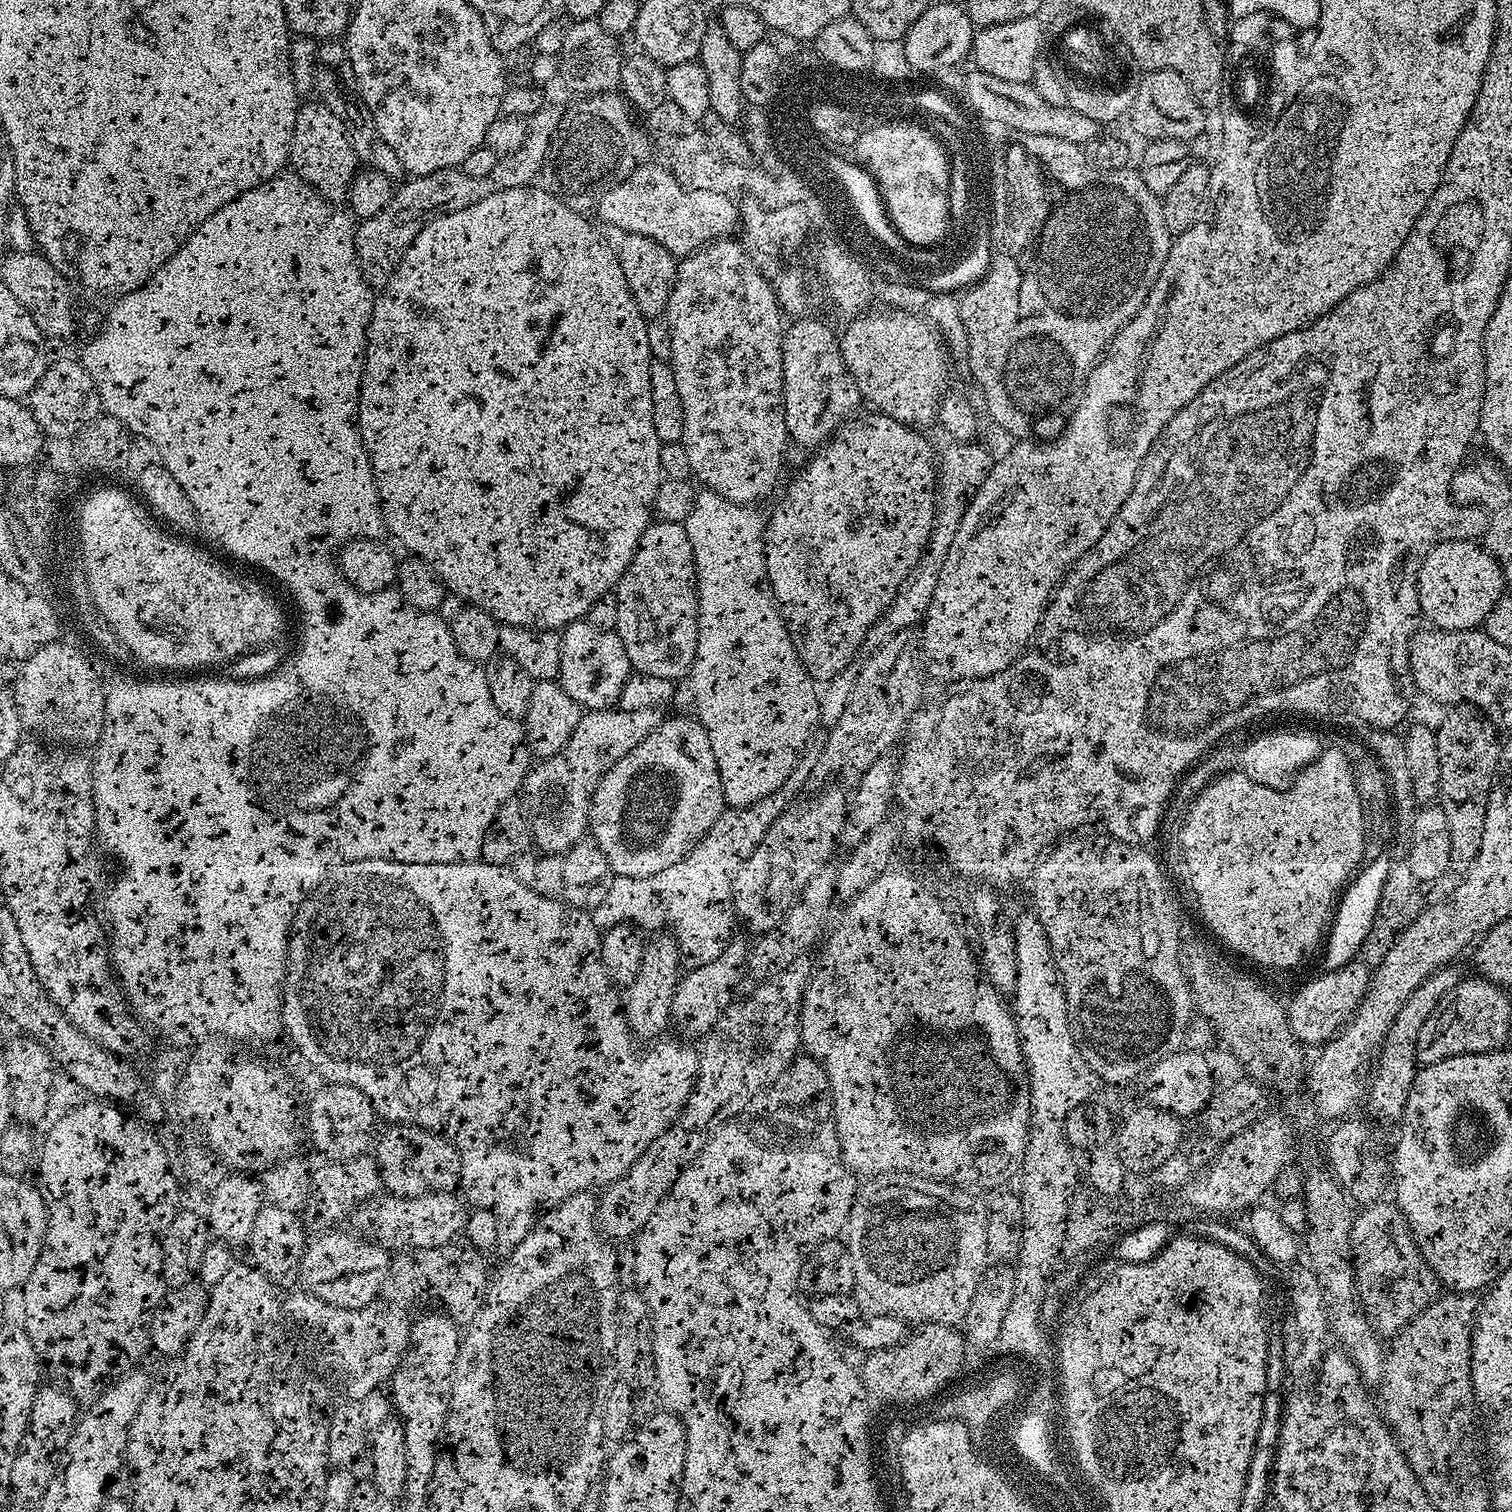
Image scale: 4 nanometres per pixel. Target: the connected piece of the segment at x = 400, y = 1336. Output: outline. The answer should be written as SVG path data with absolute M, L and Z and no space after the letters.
M303 1288L295 1289L287 1296L282 1302L285 1315L302 1326L318 1344L319 1350L328 1358L329 1370L351 1401L362 1402L378 1386L385 1385L408 1352L412 1320L394 1302L377 1298L364 1307L340 1307L324 1302Z

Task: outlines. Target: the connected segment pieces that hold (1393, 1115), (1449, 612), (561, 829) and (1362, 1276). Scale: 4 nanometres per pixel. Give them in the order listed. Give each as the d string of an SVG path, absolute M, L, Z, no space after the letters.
M1456 966L1439 968L1434 975L1426 978L1426 982L1422 982L1422 986L1418 986L1418 990L1414 990L1414 994L1410 994L1410 998L1406 998L1402 1010L1398 1010L1398 1018L1390 1026L1390 1030L1384 1036L1384 1043L1378 1049L1378 1059L1375 1061L1376 1073L1372 1076L1372 1085L1369 1088L1367 1085L1366 1088L1368 1108L1378 1119L1396 1122L1403 1116L1406 1098L1410 1094L1410 1086L1418 1071L1416 1058L1418 1033L1422 1031L1422 1026L1426 1026L1426 1018L1434 1014L1438 1002L1442 1002L1442 998L1446 998L1446 994L1450 994L1450 990L1454 990L1454 986L1458 986L1461 979L1462 973Z
M1457 538L1433 544L1418 574L1418 598L1423 619L1442 632L1479 629L1494 602L1498 602L1505 592L1499 562L1487 548L1471 540Z
M619 706L611 708L594 708L581 715L578 726L574 726L574 734L570 734L570 742L562 746L559 756L546 756L529 767L524 775L522 785L522 807L528 818L528 825L532 831L532 842L544 854L563 854L574 846L574 842L585 839L588 832L590 806L594 798L594 790L598 790L598 782L618 762L618 758L626 758L642 738L646 738L660 724L661 713L654 709L640 709L633 713Z
M1395 1202L1384 1203L1370 1203L1353 1215L1352 1265L1356 1275L1356 1294L1360 1307L1368 1315L1372 1329L1381 1338L1391 1338L1397 1336L1412 1319L1422 1314L1422 1310L1426 1310L1426 1306L1430 1306L1430 1302L1434 1302L1436 1297L1441 1295L1442 1285L1436 1279L1434 1270L1426 1262L1426 1258L1422 1258L1400 1207Z

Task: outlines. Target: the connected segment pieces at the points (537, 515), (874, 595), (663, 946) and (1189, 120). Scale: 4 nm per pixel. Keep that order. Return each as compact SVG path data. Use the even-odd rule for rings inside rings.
M529 186L490 194L490 198L482 198L482 202L474 202L474 206L466 206L466 210L454 210L450 214L434 218L420 231L418 238L414 238L402 262L398 262L390 282L379 289L372 305L372 320L368 324L368 341L364 347L364 373L360 383L360 405L356 411L356 419L360 426L360 437L372 463L372 473L376 479L376 489L380 495L380 505L384 511L387 531L393 532L408 547L407 551L411 555L425 560L442 578L445 589L460 595L465 605L486 610L486 614L490 614L501 624L517 624L523 628L563 630L567 624L585 619L590 606L594 606L598 598L609 595L615 589L638 550L638 542L642 534L648 529L649 524L653 523L654 494L658 494L658 486L662 479L661 443L654 430L654 413L650 410L650 366L653 357L647 337L649 321L638 310L634 302L634 294L630 294L630 286L626 286L626 274L622 274L622 262L618 262L615 247L611 243L608 245L596 233L595 226L586 217L587 215L576 212L569 204L561 202L551 192L545 192L543 187Z
M886 414L861 415L847 421L825 443L815 449L808 460L808 465L793 478L784 492L784 501L780 504L780 512L767 517L764 525L764 553L766 554L766 574L770 578L772 593L780 606L788 632L792 636L792 645L798 650L798 658L802 666L812 675L813 680L823 682L840 676L848 667L853 667L852 659L864 647L864 639L870 630L880 621L880 615L894 602L894 594L906 582L906 578L916 569L916 564L922 558L924 547L932 539L932 528L936 525L936 498L938 495L938 464L932 460L932 448L924 437L923 431L917 430L911 424L903 424Z
M656 934L647 941L642 954L642 970L634 977L634 982L623 993L622 1007L632 1035L637 1041L655 1041L663 1037L667 1028L670 1028L672 1019L672 1003L676 983L680 981L682 967L680 968L681 945L670 934Z
M1174 70L1145 71L1136 88L1136 97L1132 103L1130 121L1132 128L1145 141L1162 138L1191 141L1196 136L1205 135L1204 116L1206 109L1199 104L1182 74Z

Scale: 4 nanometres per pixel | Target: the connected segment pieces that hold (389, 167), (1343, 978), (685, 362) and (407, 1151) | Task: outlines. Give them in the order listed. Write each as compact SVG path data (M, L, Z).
M339 39L325 40L316 49L316 90L315 95L323 100L346 126L350 134L350 142L354 146L357 161L365 168L374 168L386 174L393 182L399 181L405 175L402 158L394 154L394 150L378 134L378 122L374 122L374 114L360 93L360 87L354 74L354 66L350 66L347 47Z
M1357 958L1351 963L1332 971L1324 970L1321 976L1308 980L1286 1004L1290 1030L1301 1045L1316 1044L1323 1046L1352 1019L1362 998L1368 992L1370 968Z
M721 238L711 244L703 244L696 252L683 257L676 266L676 281L668 299L666 323L670 332L672 359L670 361L674 370L674 378L678 382L678 394L682 397L682 442L686 446L686 455L690 458L690 470L693 477L707 491L722 494L730 502L755 505L759 496L764 496L776 484L780 474L780 467L784 464L784 451L790 448L788 431L786 430L786 410L784 409L784 383L782 382L782 309L776 301L774 290L766 278L762 278L762 270L754 266L750 254L746 254L743 243L736 238Z
M389 1123L385 1128L388 1129L381 1131L375 1141L374 1155L381 1185L389 1195L418 1198L439 1192L455 1193L459 1189L460 1155L446 1137L417 1124Z

